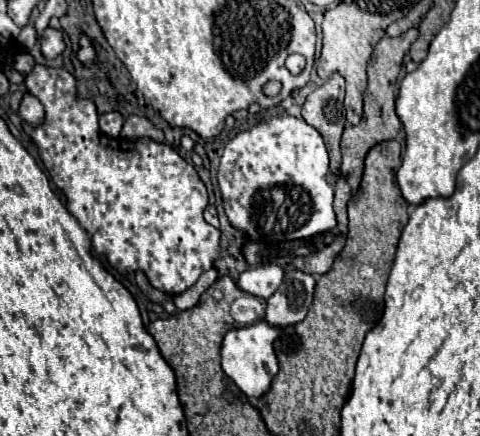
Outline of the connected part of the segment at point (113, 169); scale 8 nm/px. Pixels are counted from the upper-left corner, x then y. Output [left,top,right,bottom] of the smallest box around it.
[23,63,219,295]

